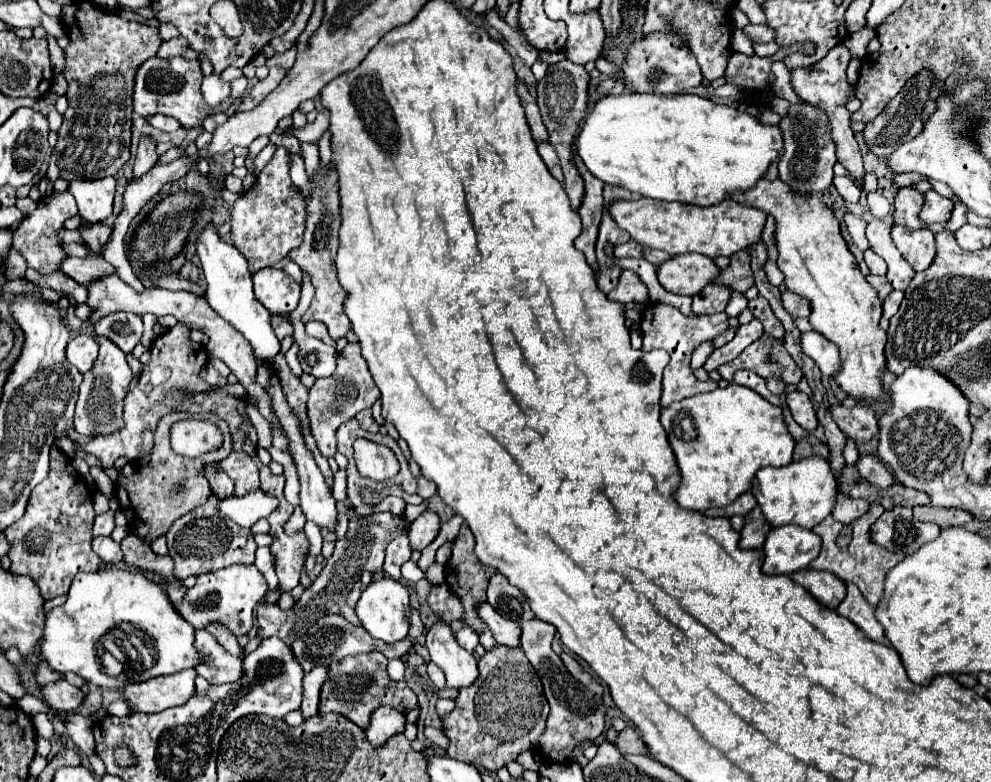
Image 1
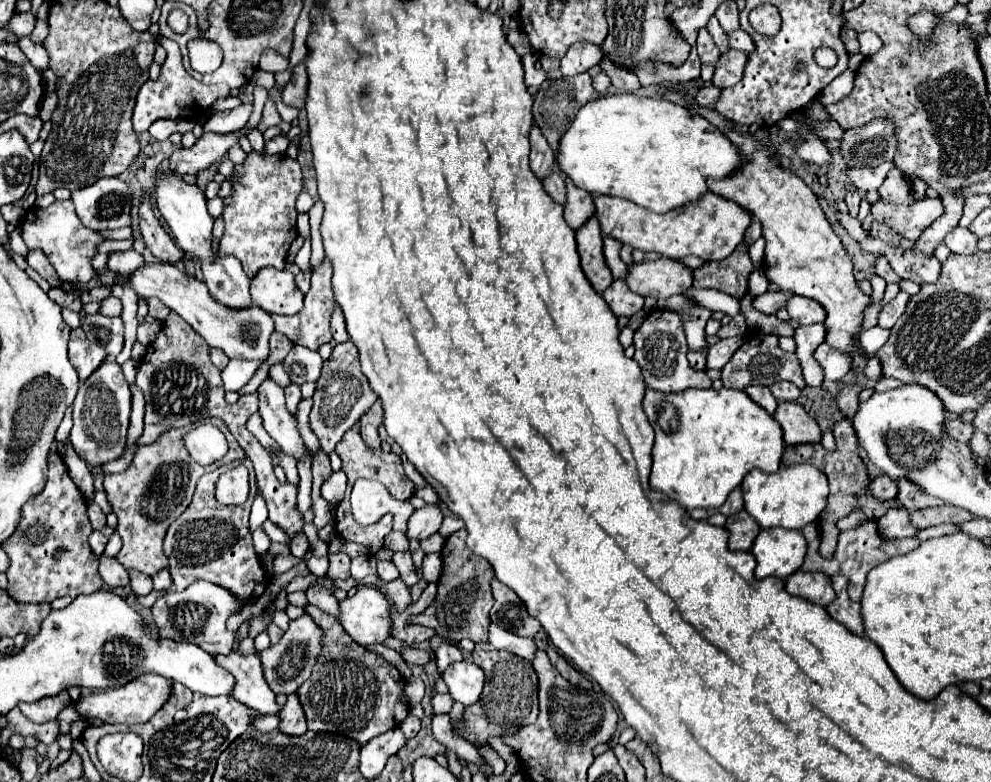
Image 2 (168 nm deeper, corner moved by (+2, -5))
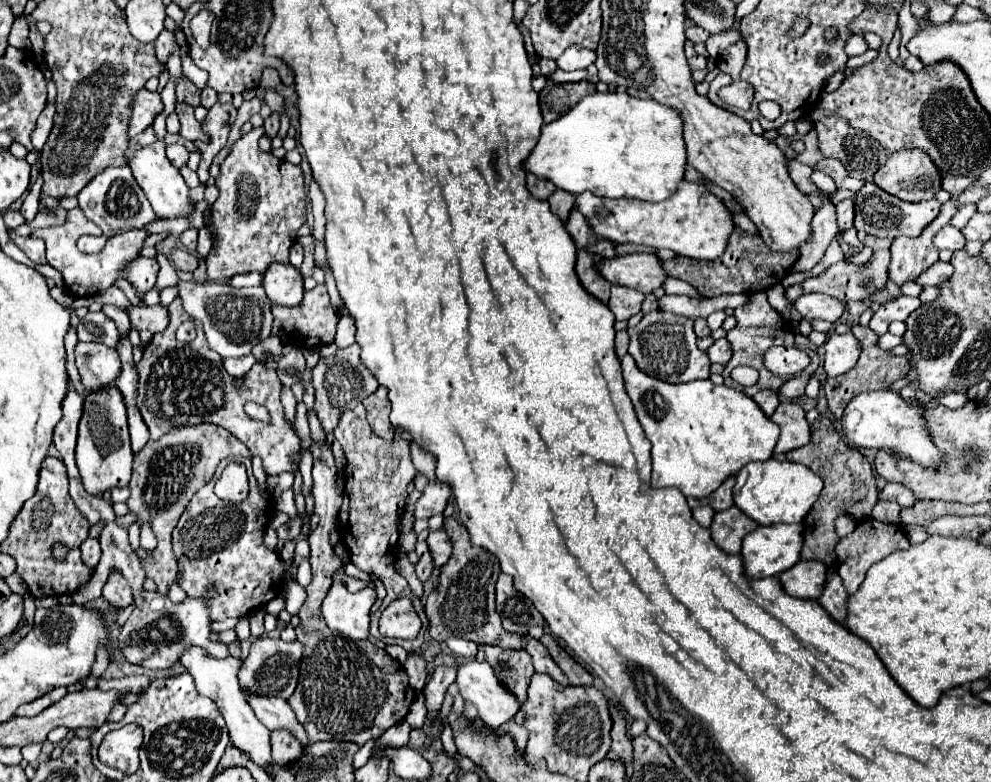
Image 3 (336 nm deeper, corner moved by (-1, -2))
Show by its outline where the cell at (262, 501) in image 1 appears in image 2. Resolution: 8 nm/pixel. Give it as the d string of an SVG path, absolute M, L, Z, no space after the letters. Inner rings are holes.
M267 519L267 521L261 525L261 529L263 529L263 531L265 531L265 533L267 533L267 535L269 535L273 541L287 543L287 535L285 535L285 533L283 533L283 531L281 531L281 529L279 529L279 527L273 523L273 521L269 521L269 519Z

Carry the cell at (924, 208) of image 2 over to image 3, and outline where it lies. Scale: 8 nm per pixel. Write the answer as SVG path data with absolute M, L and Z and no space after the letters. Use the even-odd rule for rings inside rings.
M864 182L864 186L858 190L856 198L854 198L854 228L856 230L864 230L866 234L878 236L878 238L898 238L898 236L908 236L908 238L916 238L940 212L940 202L936 198L926 200L926 202L904 202L888 192L884 192L882 188L878 188L874 182Z

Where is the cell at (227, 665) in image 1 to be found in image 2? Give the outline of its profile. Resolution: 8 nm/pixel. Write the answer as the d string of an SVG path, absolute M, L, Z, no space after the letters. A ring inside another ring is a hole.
M233 651L227 657L223 657L223 655L213 655L213 657L215 657L215 661L219 661L219 665L223 665L223 669L227 669L235 677L235 689L231 689L231 697L243 701L245 705L251 705L253 709L261 711L263 715L275 715L279 711L279 707L275 703L275 693L271 691L271 687L267 685L265 677L263 677L263 667L259 665L257 655L243 657L237 651Z

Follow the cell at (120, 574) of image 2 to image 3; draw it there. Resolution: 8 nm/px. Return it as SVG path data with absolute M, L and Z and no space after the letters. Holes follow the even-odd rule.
M110 574L102 596L116 610L124 610L126 606L132 604L132 590L130 590L128 582L122 578L122 574Z

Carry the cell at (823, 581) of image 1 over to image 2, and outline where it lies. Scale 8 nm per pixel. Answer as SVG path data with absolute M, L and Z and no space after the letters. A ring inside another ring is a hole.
M795 571L793 575L787 577L785 589L791 595L803 597L807 601L813 601L821 607L827 607L829 601L835 601L835 591L831 585L831 579L825 573L805 573L805 571Z

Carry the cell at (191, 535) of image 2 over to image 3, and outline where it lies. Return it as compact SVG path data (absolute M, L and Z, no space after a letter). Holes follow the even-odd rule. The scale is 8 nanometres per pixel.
M256 478L254 488L250 488L250 494L240 504L226 504L216 498L214 494L214 482L208 482L204 488L198 490L198 494L190 500L184 514L180 516L178 526L174 528L174 554L178 558L178 584L182 590L192 598L204 598L210 606L210 618L212 620L226 620L226 618L242 618L248 612L268 604L272 598L276 598L284 588L284 562L278 552L268 550L264 546L264 530L268 524L268 510L272 510L272 498L268 494L262 494Z

